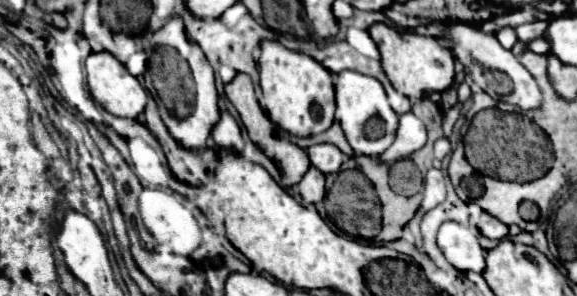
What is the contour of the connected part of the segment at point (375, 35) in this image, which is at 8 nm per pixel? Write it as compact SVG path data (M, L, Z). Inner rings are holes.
M377 22L369 28L371 38L379 46L383 70L397 92L407 98L413 98L423 92L445 92L453 86L455 80L455 56L449 48L441 46L433 36L421 36L409 30L395 30L383 22Z

